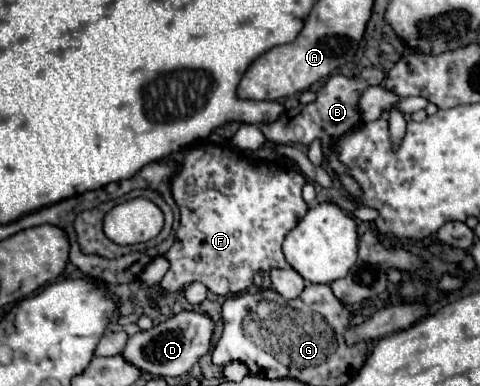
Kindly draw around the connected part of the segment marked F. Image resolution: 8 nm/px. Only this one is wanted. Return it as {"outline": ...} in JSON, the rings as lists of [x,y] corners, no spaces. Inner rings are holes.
{"outline":[[[204,142],[188,150],[182,170],[172,180],[172,196],[180,208],[180,230],[174,246],[164,254],[170,270],[160,286],[166,292],[178,292],[192,282],[202,282],[214,294],[242,294],[252,286],[254,272],[268,272],[270,268],[288,268],[282,254],[282,240],[294,224],[306,214],[308,204],[302,198],[306,178],[296,168],[278,166],[274,162],[252,162],[230,146],[212,146]],[[200,256],[200,262],[194,260]]]}

